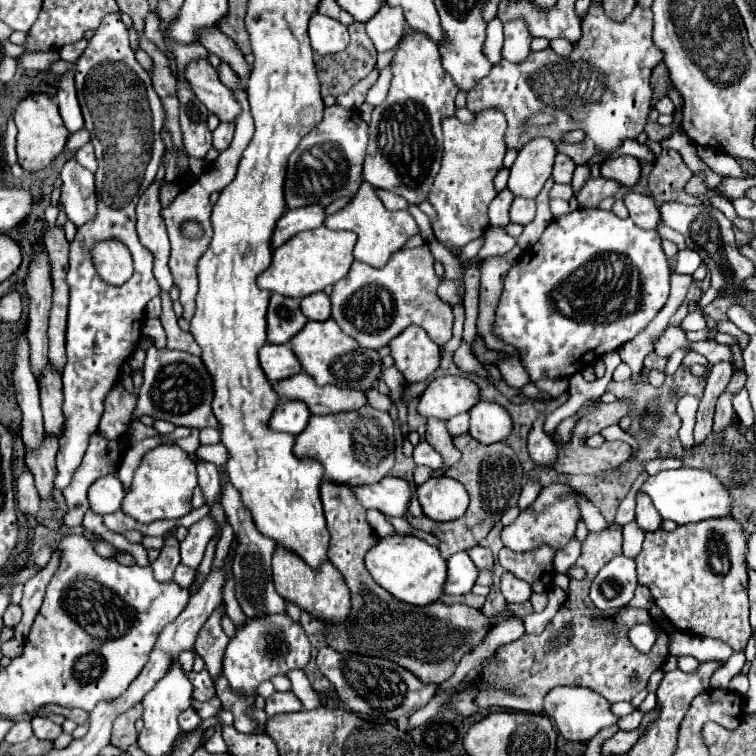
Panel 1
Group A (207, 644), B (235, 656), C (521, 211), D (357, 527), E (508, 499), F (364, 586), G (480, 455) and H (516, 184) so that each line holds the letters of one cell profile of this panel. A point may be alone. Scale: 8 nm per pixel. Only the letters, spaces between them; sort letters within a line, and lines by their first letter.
A
B
C
D F
E G
H

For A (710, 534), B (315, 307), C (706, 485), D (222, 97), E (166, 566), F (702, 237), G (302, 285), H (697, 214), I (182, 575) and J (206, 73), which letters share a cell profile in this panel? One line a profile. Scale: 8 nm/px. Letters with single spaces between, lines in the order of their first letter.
A
B
C
D J
E
F H
G
I

